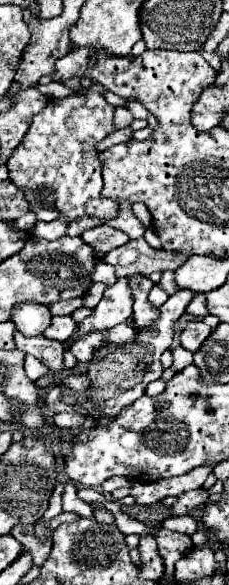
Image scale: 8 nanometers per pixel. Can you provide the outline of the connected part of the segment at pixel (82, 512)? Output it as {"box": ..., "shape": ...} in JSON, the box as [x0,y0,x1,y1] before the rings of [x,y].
{"box":[63,484,93,518],"shape":[[[65,484],[65,490],[63,490],[63,510],[65,512],[75,512],[79,516],[85,516],[85,518],[93,518],[93,508],[79,500],[75,496],[75,486],[73,484]]]}

